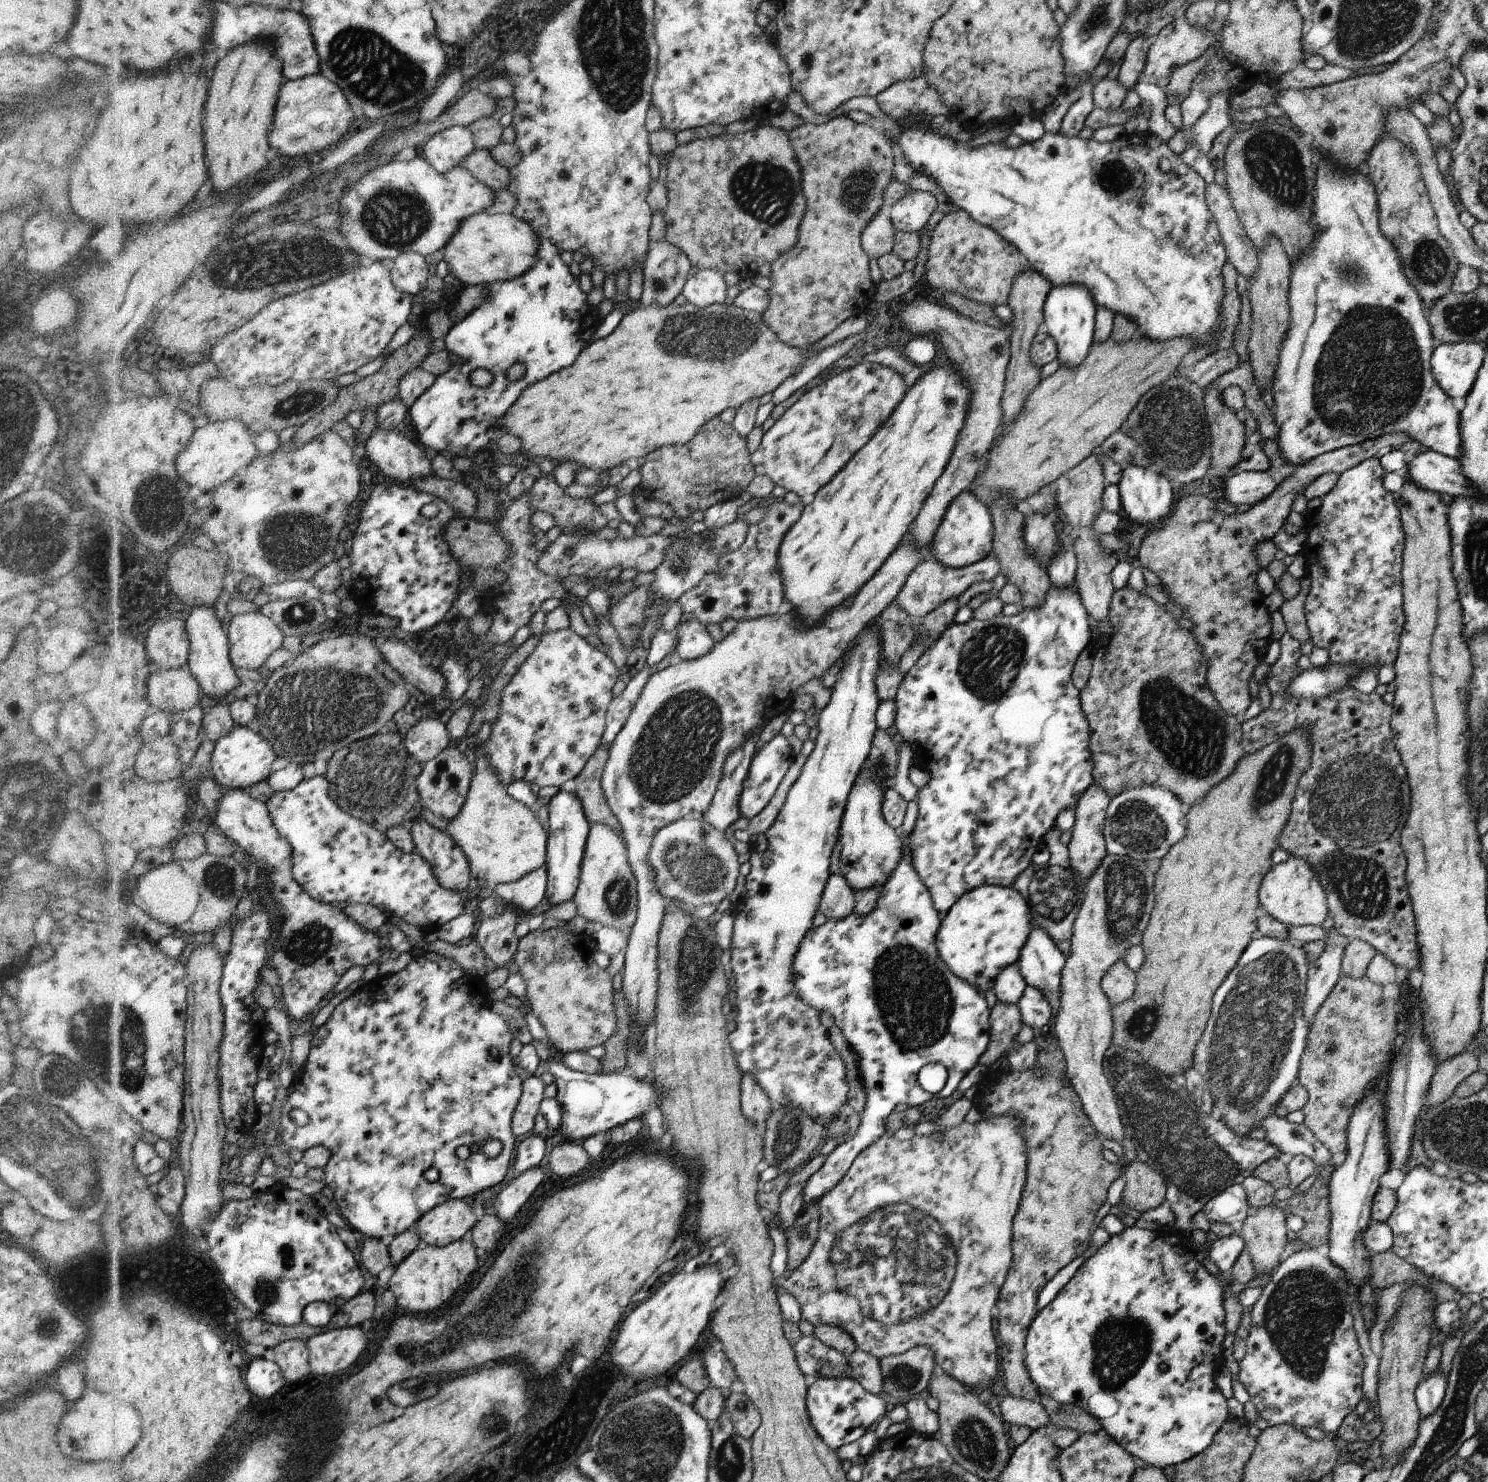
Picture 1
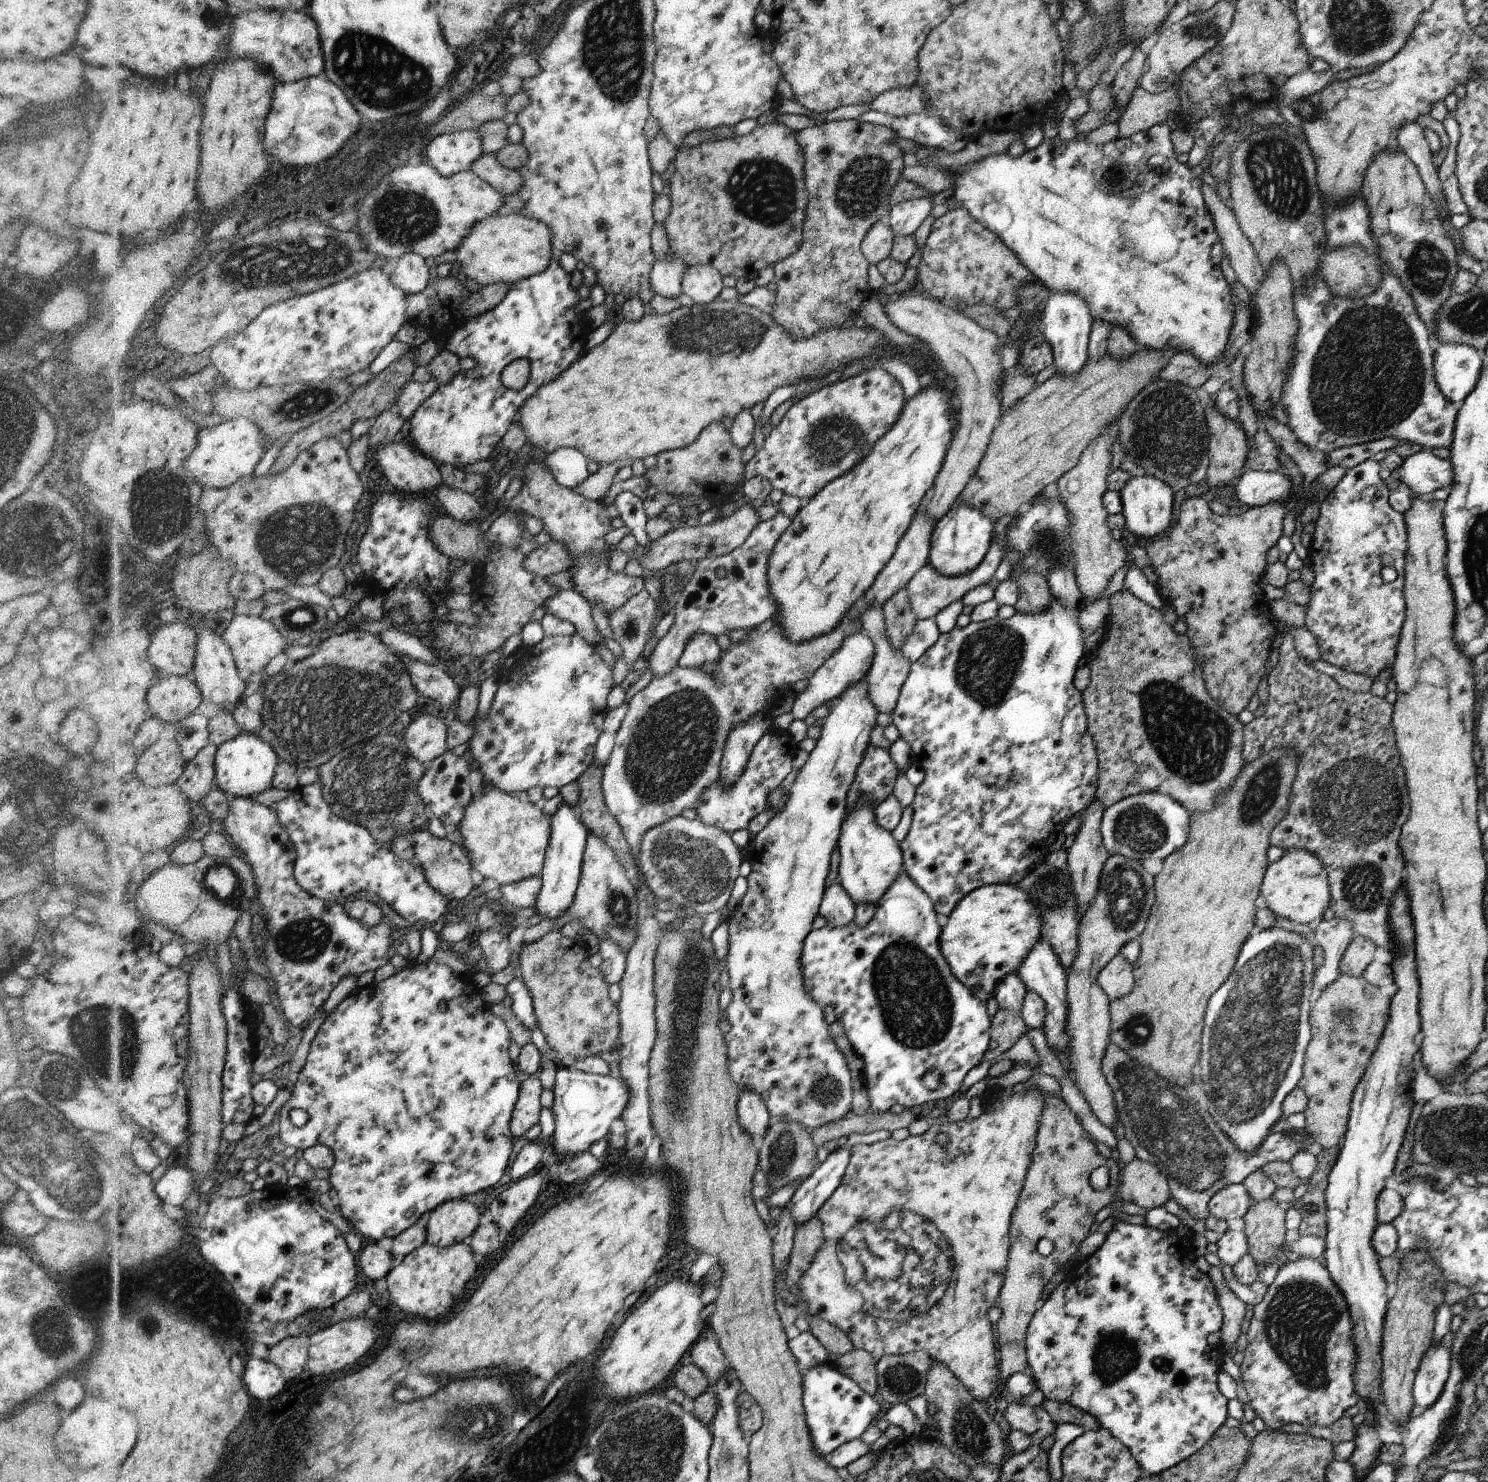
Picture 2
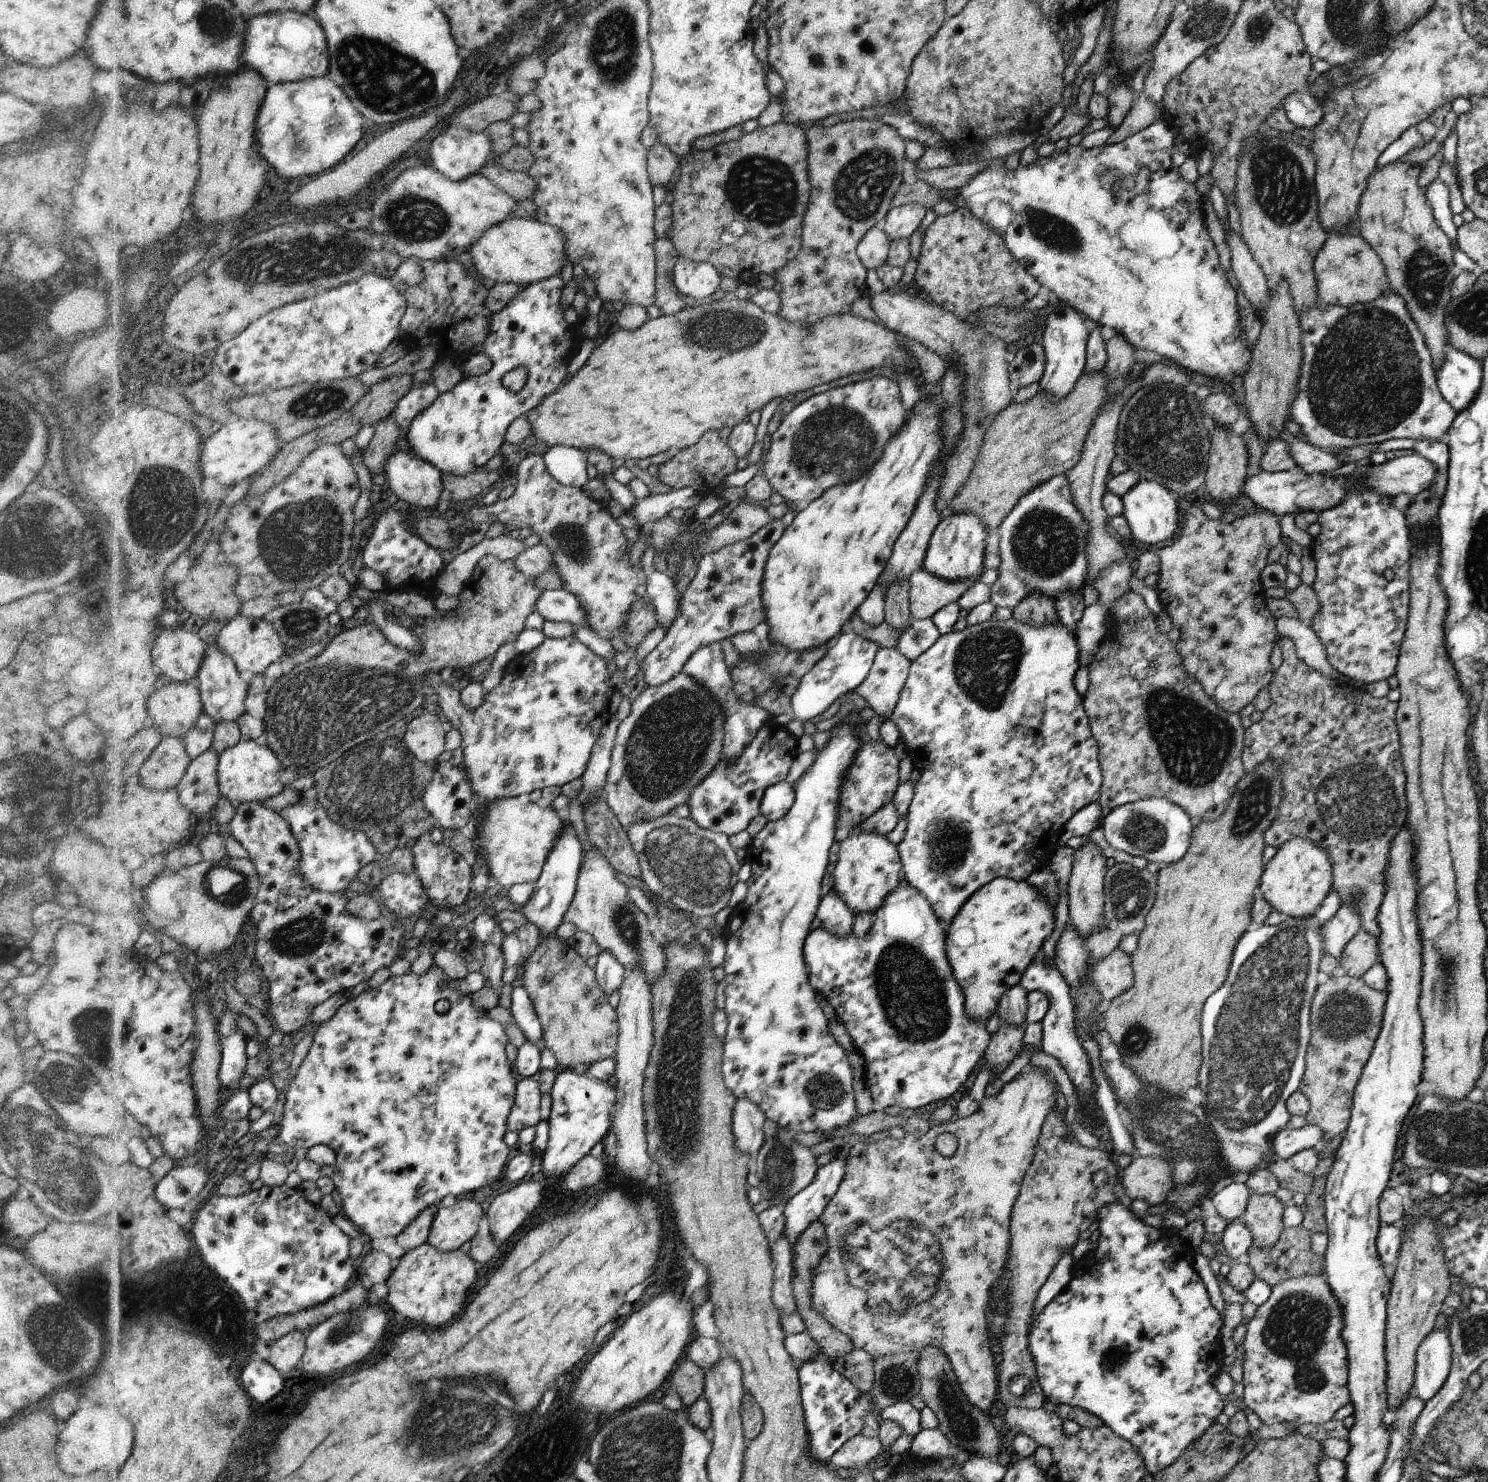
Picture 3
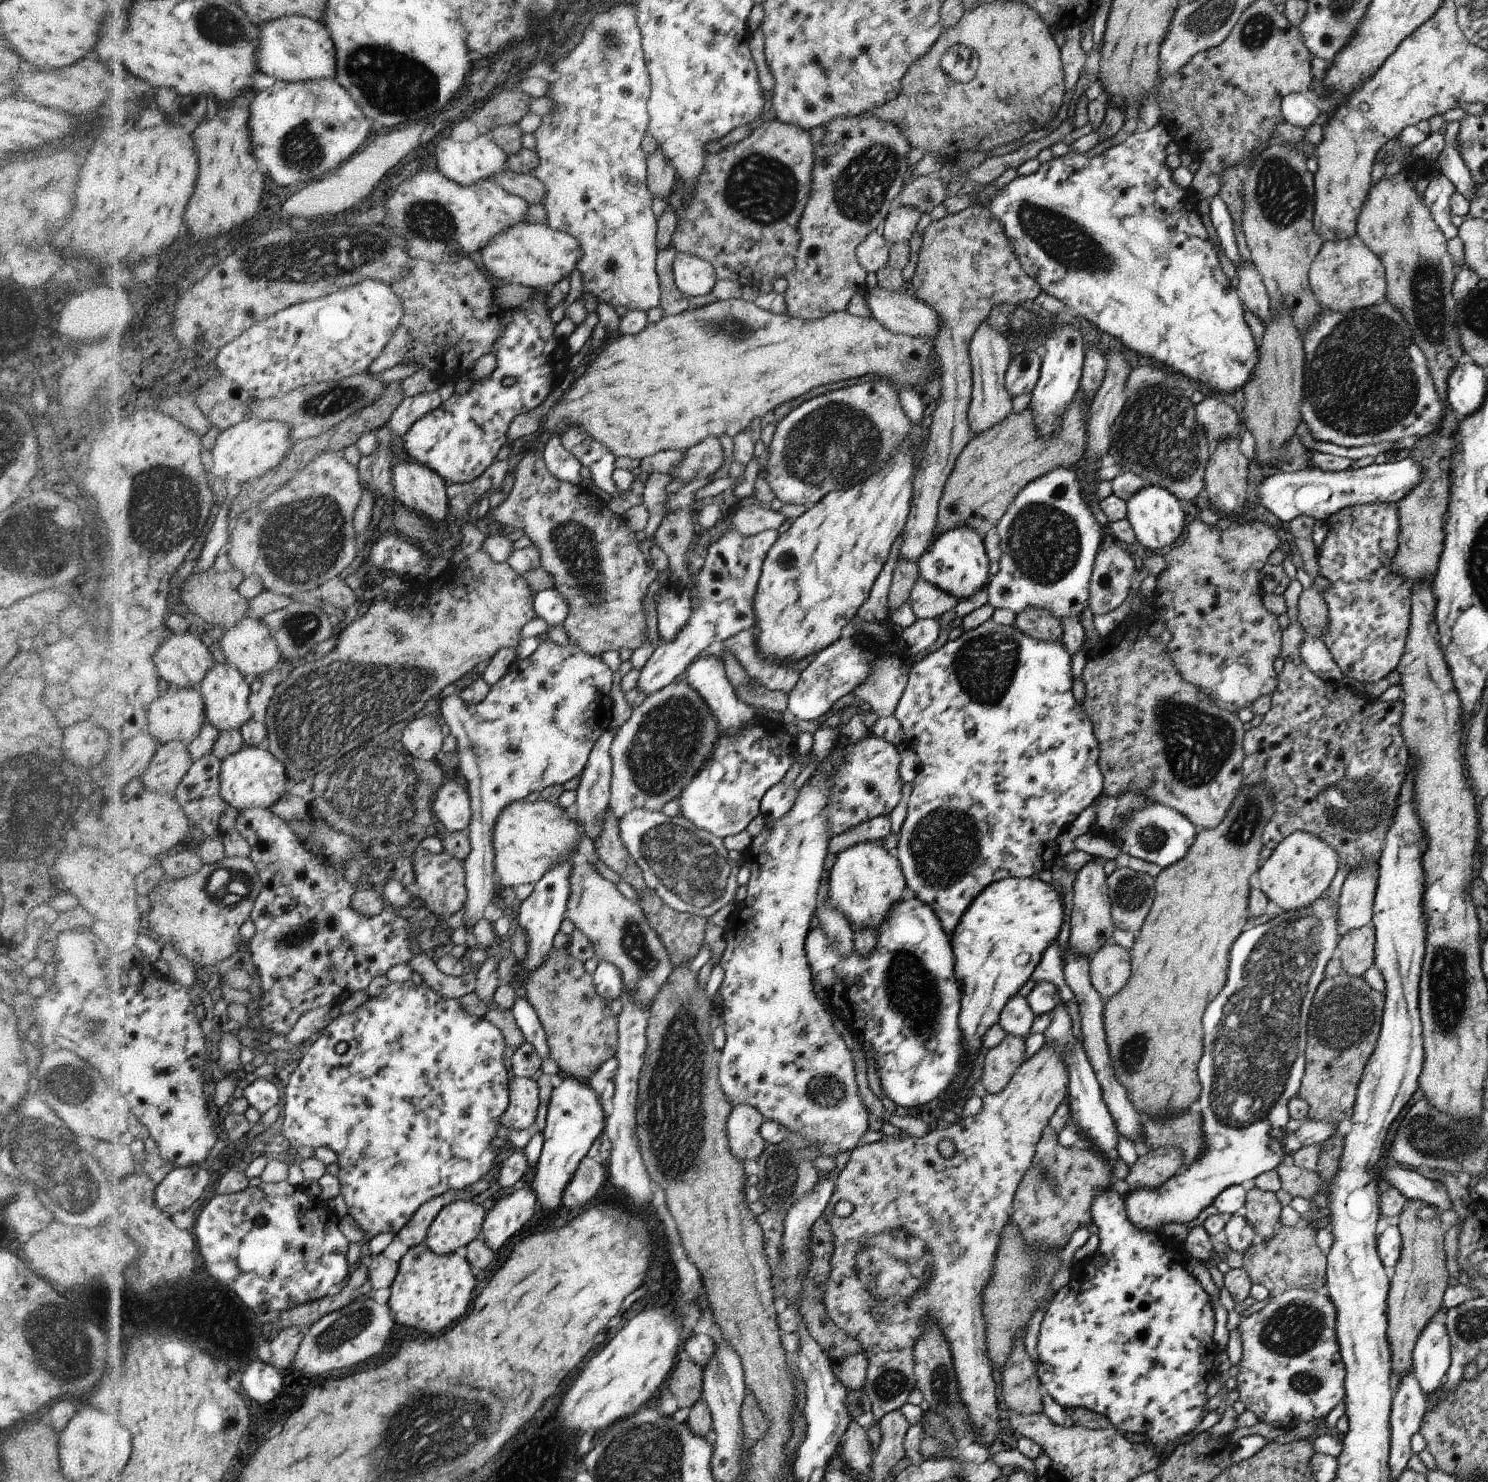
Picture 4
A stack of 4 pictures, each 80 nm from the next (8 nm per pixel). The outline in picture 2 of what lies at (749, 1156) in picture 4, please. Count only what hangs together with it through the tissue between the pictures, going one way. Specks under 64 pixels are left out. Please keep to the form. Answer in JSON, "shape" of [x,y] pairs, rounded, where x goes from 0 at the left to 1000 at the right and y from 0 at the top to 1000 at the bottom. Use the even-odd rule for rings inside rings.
{"shape":[[[500,736],[497,738],[497,744],[495,746],[496,757],[503,764],[507,770],[511,771],[514,764],[517,762],[518,753],[514,744],[505,736]]]}

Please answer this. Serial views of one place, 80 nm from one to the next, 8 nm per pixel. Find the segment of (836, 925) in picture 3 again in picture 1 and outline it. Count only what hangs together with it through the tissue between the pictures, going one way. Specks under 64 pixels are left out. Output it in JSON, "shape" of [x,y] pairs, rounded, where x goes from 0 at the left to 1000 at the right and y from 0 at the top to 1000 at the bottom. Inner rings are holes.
{"shape":[[[565,590],[558,591],[554,603],[552,604],[551,615],[556,620],[565,621],[574,616],[575,611],[575,602],[570,594]]]}

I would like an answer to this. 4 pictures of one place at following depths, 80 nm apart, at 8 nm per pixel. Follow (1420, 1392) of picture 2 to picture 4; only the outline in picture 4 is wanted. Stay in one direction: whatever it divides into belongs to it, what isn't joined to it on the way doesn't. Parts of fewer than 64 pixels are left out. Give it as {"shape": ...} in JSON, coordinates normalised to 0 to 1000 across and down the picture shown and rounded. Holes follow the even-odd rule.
{"shape":[[[960,891],[949,910],[949,924],[957,941],[967,937],[975,921],[975,903],[970,893]]]}

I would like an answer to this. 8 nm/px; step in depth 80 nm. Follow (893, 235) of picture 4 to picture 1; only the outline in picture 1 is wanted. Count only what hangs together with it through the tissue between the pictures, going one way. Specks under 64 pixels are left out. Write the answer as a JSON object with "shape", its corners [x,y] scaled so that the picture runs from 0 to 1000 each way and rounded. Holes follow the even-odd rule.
{"shape":[[[611,128],[599,138],[599,149],[602,156],[617,157],[629,142],[629,134],[624,129]]]}

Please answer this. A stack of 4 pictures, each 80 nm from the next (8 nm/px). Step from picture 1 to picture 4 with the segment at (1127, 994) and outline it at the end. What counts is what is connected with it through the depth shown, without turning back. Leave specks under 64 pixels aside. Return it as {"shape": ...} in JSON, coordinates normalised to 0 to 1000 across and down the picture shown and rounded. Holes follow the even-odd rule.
{"shape":[[[750,636],[743,638],[732,647],[734,665],[742,673],[754,668],[761,657],[761,644]]]}

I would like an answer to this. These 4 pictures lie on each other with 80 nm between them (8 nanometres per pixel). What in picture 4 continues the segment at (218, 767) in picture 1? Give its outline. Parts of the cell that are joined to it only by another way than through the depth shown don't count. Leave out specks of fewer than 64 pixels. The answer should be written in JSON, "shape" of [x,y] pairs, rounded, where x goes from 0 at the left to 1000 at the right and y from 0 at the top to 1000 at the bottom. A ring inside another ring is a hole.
{"shape":[[[165,503],[161,508],[150,513],[149,522],[149,537],[161,547],[165,546],[182,546],[194,534],[194,518],[179,503]]]}

